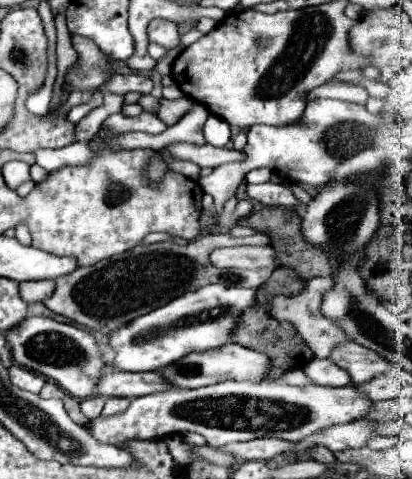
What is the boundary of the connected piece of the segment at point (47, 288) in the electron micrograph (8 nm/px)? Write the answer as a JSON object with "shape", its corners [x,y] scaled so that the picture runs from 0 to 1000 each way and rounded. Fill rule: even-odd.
{"shape":[[[92,585],[92,589],[53,589],[49,618],[63,635],[87,635],[112,626],[131,610],[131,585]]]}

